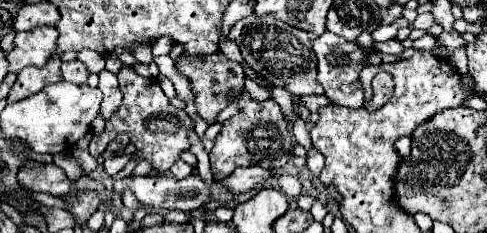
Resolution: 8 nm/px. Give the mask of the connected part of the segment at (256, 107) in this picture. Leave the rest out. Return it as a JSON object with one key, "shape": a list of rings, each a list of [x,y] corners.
{"shape":[[[244,92],[244,96],[236,96],[236,100],[232,102],[238,104],[242,110],[240,114],[224,122],[224,128],[218,134],[216,144],[210,152],[210,164],[212,164],[214,178],[224,180],[238,166],[262,166],[268,170],[282,168],[292,156],[292,132],[290,132],[290,124],[284,118],[280,106],[274,100],[256,102],[250,98],[248,92]]]}

